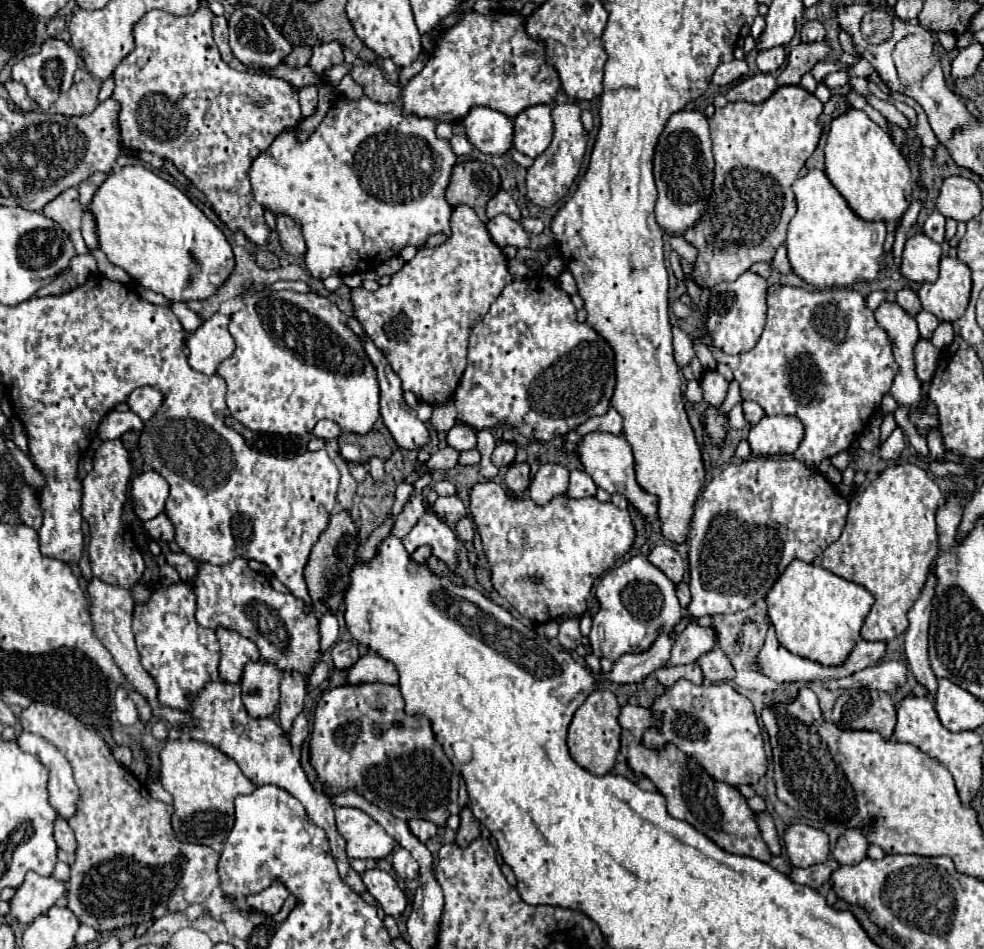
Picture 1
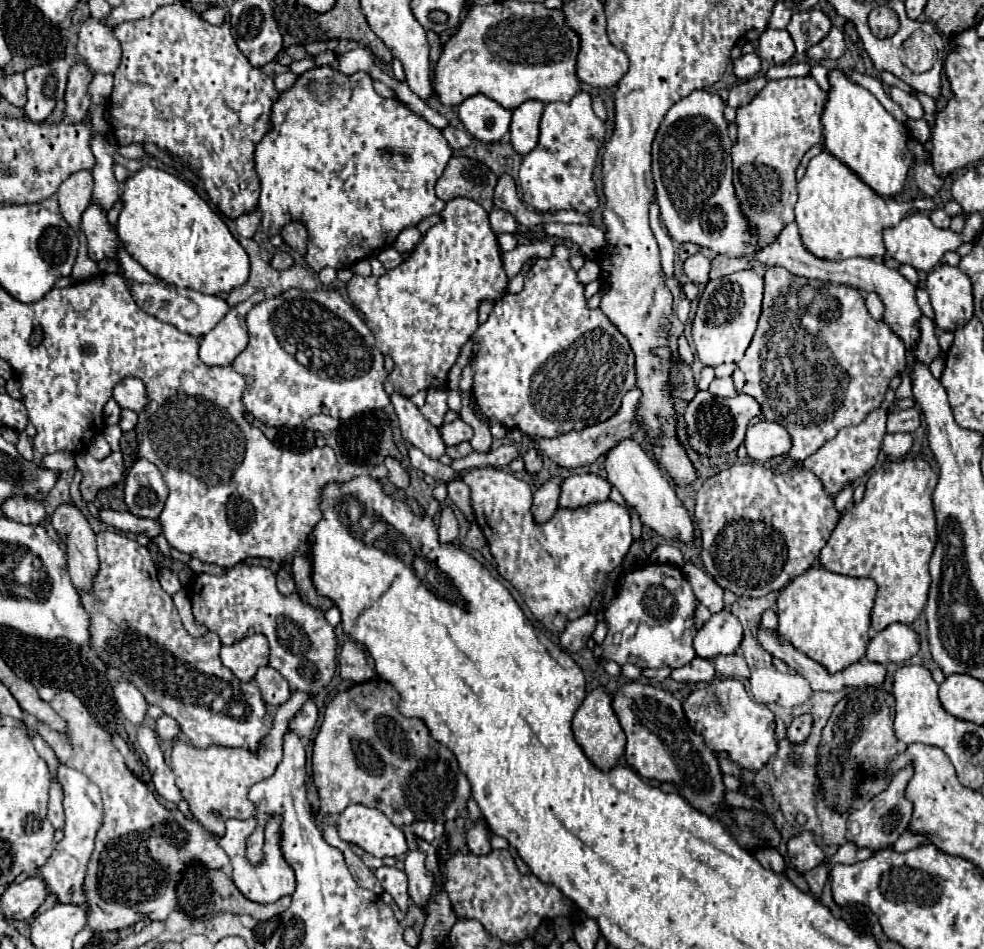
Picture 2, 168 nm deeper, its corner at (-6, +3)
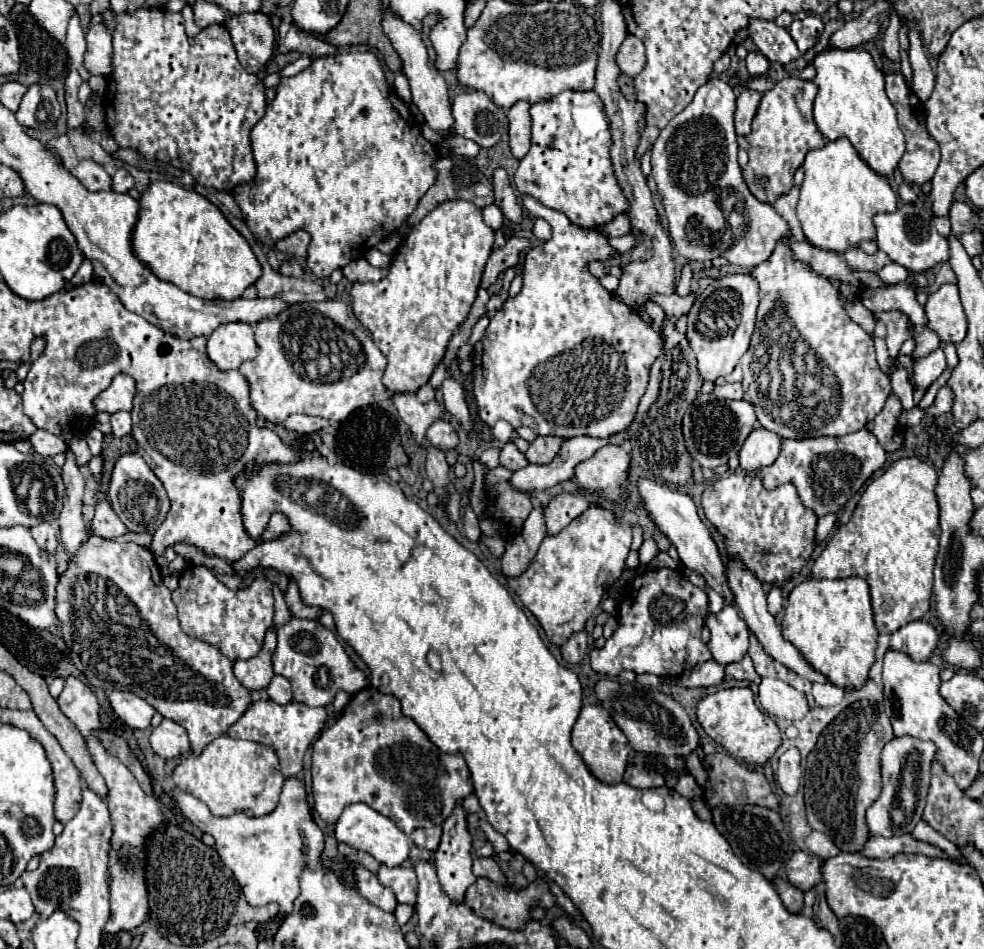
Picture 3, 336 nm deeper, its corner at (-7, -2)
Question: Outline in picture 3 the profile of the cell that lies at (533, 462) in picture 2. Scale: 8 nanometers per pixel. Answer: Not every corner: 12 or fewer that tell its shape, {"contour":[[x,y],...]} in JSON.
{"contour":[[538,436],[528,452],[530,464],[548,464],[562,438]]}

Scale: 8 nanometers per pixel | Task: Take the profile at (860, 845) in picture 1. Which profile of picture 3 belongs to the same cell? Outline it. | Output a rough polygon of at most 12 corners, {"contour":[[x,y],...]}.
{"contour":[[912,736],[882,750],[872,836],[910,834],[922,818],[934,744]]}

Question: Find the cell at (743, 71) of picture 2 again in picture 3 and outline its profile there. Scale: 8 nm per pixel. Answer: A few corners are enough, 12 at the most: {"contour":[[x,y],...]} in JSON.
{"contour":[[760,52],[746,56],[746,70],[752,78],[766,74],[768,58]]}

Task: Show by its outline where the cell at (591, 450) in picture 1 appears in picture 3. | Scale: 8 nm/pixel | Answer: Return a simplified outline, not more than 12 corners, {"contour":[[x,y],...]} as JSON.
{"contour":[[638,478],[648,518],[680,562],[732,602],[724,564],[692,498]]}

